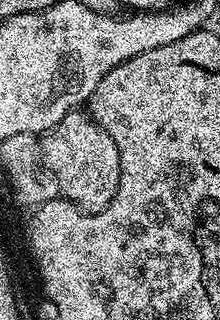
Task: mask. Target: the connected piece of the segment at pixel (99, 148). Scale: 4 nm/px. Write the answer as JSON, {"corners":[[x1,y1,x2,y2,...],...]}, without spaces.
{"corners":[[73,109,63,115,63,119,59,119,59,123,55,123,55,127,40,138,40,143,41,157,45,160,46,168,55,175,61,188,60,196,64,200,73,202,86,213,97,213,100,209,105,209,107,203,111,203,119,187,121,174,119,147,115,147,115,139,111,139,111,135,107,135,107,131,103,131,103,127,99,127,99,123,95,123,88,112]]}

